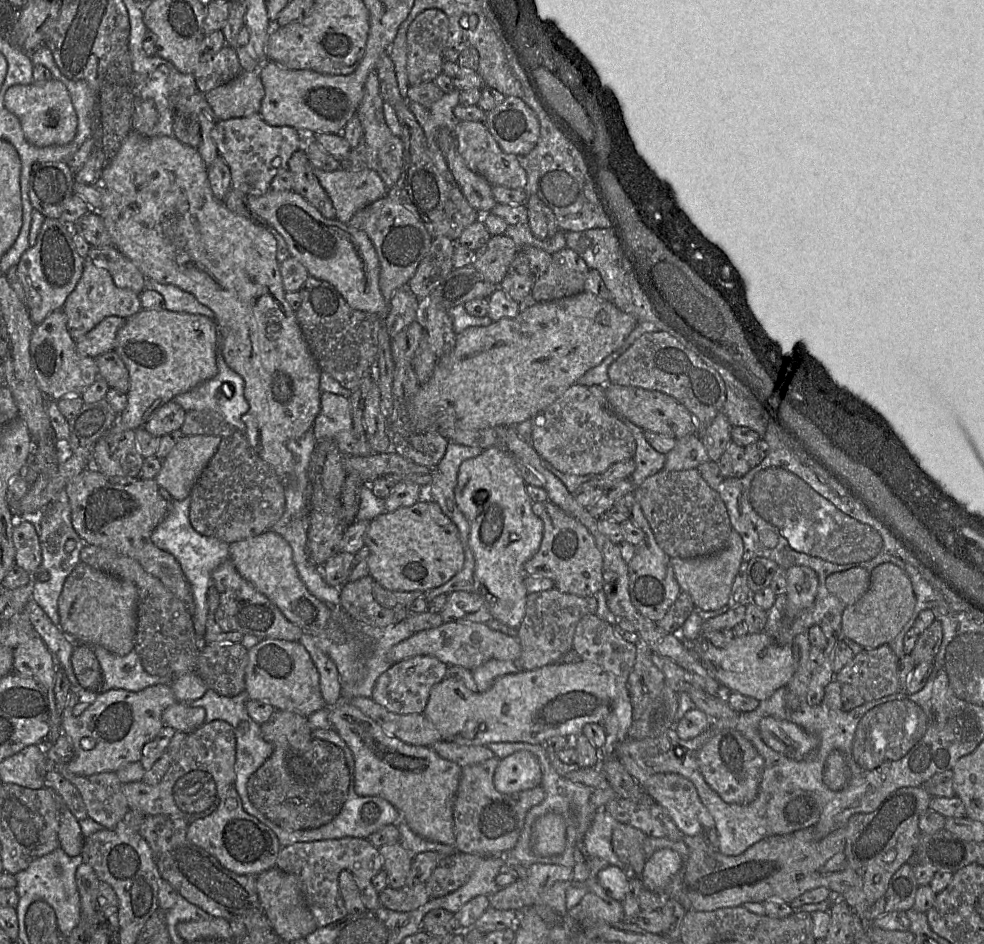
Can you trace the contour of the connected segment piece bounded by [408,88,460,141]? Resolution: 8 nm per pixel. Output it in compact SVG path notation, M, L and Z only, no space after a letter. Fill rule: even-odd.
M455 88L430 105L408 101L409 109L423 129L427 141L436 141L436 133L442 127L455 133L460 121L454 114L454 108L459 104L459 96L460 90Z

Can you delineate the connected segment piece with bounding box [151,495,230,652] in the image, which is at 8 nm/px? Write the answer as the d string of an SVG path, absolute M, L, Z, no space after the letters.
M190 495L183 500L176 500L169 503L169 512L166 518L155 528L151 535L152 542L161 550L172 554L180 564L182 571L191 585L195 608L193 612L194 630L196 641L198 639L199 652L206 645L204 636L208 616L208 590L214 585L212 572L229 558L229 544L214 538L198 533L190 522Z

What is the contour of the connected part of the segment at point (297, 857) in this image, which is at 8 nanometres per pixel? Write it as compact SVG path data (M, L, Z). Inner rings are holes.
M345 837L295 843L282 847L276 859L276 867L295 875L300 880L306 905L313 914L318 928L339 921L348 915L339 887L339 877L343 871L351 873L354 877L367 910L382 907L379 893L374 889L372 881L383 870L383 859L369 839Z

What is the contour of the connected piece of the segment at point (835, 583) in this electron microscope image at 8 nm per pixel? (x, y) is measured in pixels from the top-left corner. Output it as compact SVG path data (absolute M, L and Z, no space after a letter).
M861 567L830 574L825 581L827 590L845 606L856 603L870 586L870 572Z

